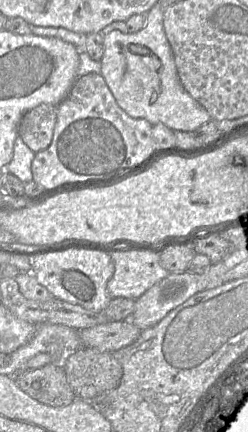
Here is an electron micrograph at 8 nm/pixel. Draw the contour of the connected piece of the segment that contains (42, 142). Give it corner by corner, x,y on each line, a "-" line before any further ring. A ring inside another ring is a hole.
40,104
24,114
18,135
34,153
45,150
51,144
56,119
56,106

